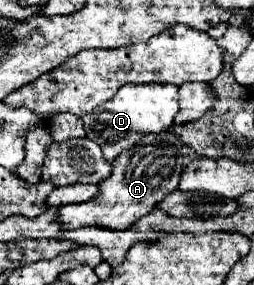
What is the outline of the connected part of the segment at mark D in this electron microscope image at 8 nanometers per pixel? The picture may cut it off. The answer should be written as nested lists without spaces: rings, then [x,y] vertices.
[[[151,84],[151,86],[121,86],[113,100],[97,106],[91,114],[83,116],[87,138],[97,142],[107,162],[113,162],[123,150],[129,150],[145,134],[167,132],[173,126],[173,118],[179,112],[177,86]]]

